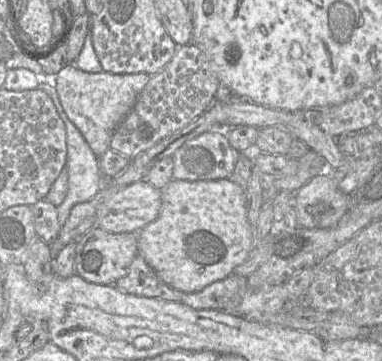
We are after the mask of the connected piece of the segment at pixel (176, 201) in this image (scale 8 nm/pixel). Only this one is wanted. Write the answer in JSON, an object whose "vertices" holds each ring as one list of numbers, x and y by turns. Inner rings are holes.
{"vertices":[[172,179,161,190,161,210,158,217,141,229,138,235,138,254,170,287,184,293,199,292,206,286,227,278,242,264,255,245,255,228,247,217,246,190,227,179]]}

